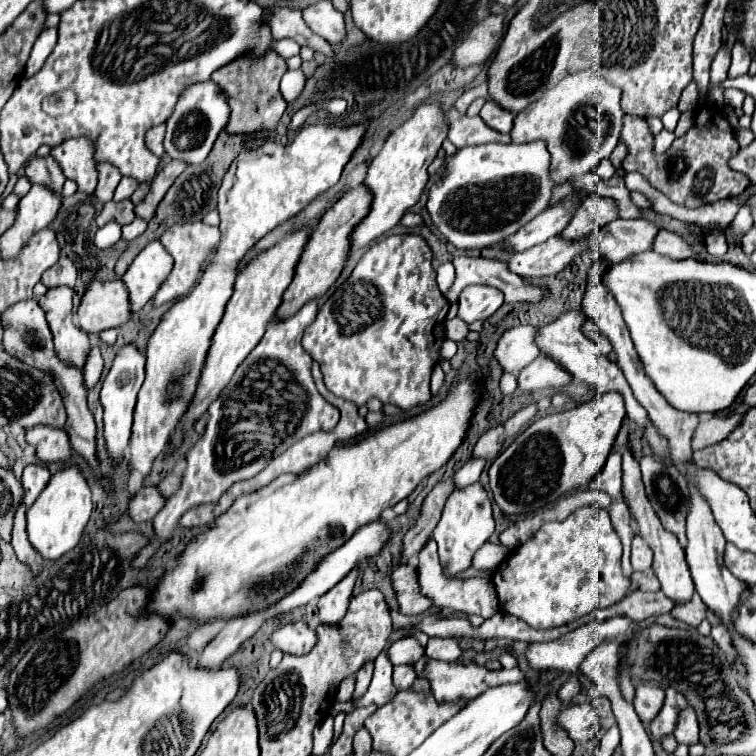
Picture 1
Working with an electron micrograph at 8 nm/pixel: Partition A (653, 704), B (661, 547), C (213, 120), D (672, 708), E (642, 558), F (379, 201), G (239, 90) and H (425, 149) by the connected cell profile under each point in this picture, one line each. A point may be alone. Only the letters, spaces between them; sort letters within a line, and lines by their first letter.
A
B
C
D
E
F H
G

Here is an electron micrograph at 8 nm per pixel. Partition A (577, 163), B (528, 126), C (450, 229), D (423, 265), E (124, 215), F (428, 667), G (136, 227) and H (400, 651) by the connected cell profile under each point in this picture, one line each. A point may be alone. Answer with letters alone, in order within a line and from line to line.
A B
C
D
E
F
G
H

